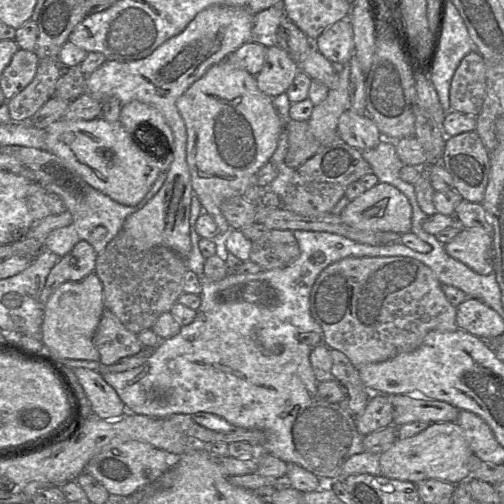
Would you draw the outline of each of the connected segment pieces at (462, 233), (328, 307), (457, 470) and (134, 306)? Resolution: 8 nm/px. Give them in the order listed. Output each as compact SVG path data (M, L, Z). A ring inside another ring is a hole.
M460 228L444 248L449 256L478 274L488 275L494 270L492 236L480 228Z
M346 257L327 266L316 278L310 293L310 312L323 329L323 343L330 349L339 350L345 354L358 369L365 364L383 362L401 353L417 349L422 344L427 333L432 330L442 332L454 332L458 330L456 308L448 301L441 286L441 282L428 266L410 257Z
M456 422L431 423L412 437L396 439L380 454L381 475L414 484L421 480L438 479L457 485L470 478L468 460L472 453L463 429Z
M119 232L99 253L94 273L103 285L104 310L111 311L134 334L151 329L156 319L164 312L171 310L178 302L183 291L184 276L188 271L186 258L164 246L154 246L147 250L137 250L133 247L133 238Z

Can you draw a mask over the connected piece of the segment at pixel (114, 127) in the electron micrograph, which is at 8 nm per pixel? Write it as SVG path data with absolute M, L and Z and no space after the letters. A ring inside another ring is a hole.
M102 116L93 120L60 119L45 131L46 151L60 158L91 187L122 205L135 206L142 201L162 172L160 160L136 144L120 121L109 122Z

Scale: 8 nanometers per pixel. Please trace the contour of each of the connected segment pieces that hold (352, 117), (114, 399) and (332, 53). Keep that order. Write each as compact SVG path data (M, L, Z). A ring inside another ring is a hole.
M350 109L340 115L337 135L342 141L359 150L374 148L384 139L370 116L358 115Z
M87 368L72 370L90 402L93 413L101 419L123 415L125 404L100 373Z
M341 19L332 24L313 41L313 45L331 63L348 63L354 55L353 29L350 21Z

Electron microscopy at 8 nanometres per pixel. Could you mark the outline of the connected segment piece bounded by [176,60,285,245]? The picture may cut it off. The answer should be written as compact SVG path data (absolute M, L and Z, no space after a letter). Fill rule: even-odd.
M224 60L212 65L176 101L187 132L186 160L193 193L204 211L215 220L220 230L219 245L222 238L233 230L221 212L222 202L233 196L244 195L252 185L252 176L270 161L285 128L283 119L274 107L273 98L258 88L254 75Z

